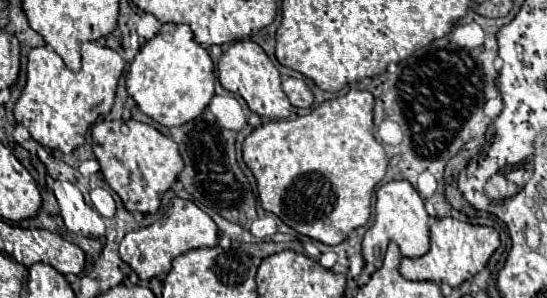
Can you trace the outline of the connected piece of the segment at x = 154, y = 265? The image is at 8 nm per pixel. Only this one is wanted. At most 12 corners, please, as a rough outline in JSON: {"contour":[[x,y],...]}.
{"contour":[[174,197],[164,215],[126,233],[120,259],[140,279],[218,243],[216,223]]}

